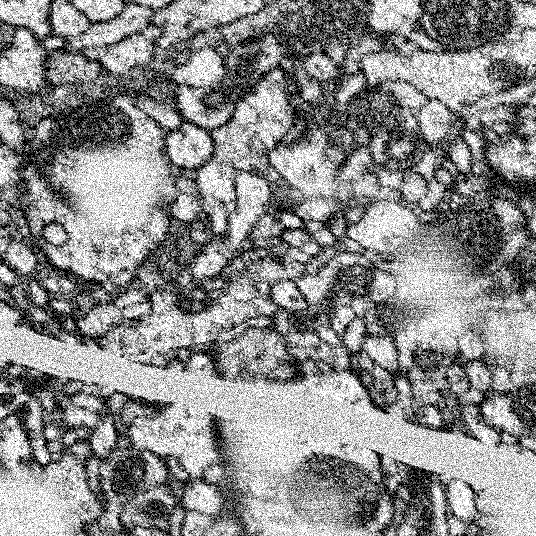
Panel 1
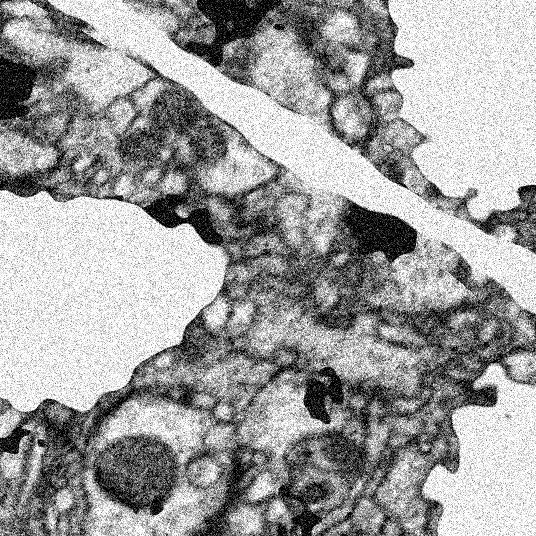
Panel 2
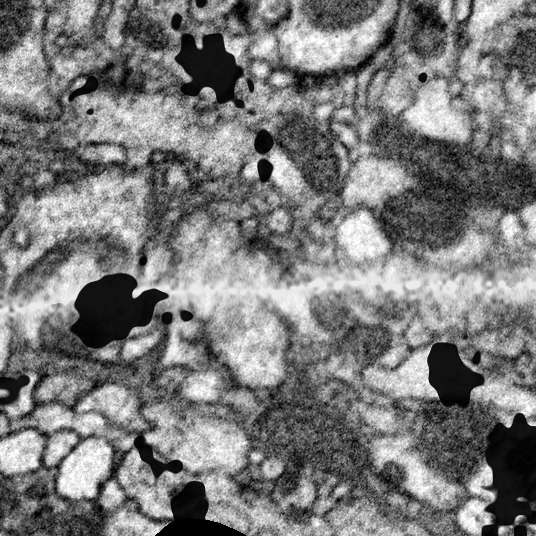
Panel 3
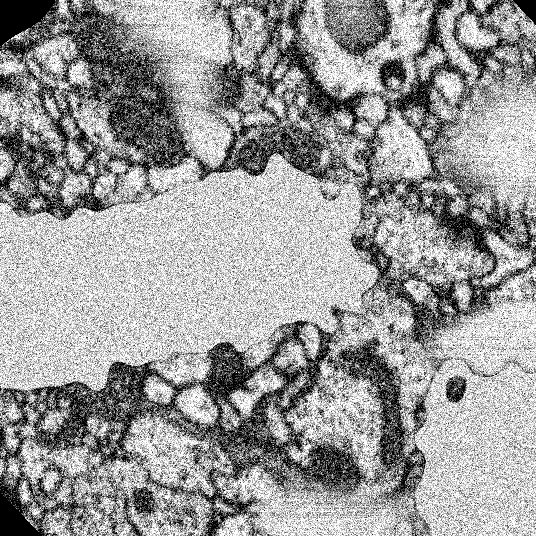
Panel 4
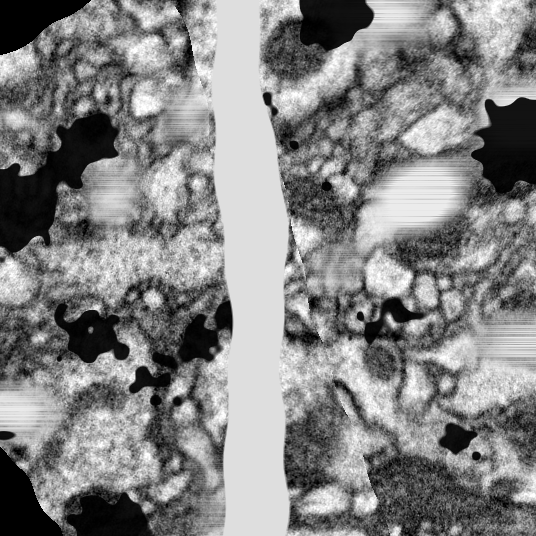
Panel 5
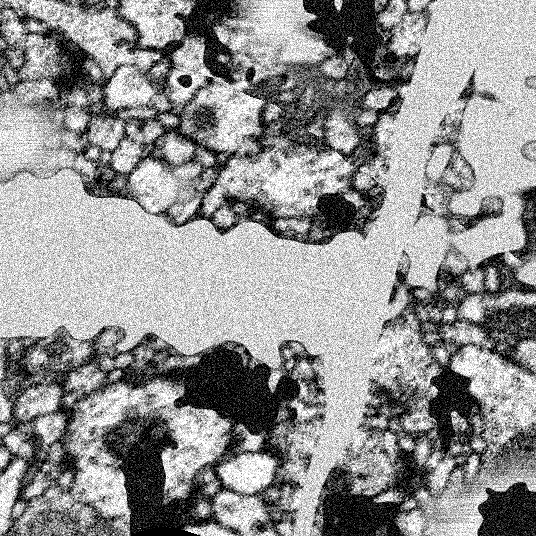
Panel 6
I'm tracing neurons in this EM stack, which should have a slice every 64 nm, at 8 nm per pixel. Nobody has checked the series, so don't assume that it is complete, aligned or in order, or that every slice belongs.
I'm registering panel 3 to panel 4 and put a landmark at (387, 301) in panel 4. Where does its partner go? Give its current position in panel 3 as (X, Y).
(126, 182)

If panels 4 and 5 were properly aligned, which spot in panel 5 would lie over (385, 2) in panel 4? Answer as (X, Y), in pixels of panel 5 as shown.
(271, 27)

